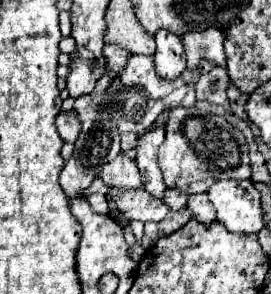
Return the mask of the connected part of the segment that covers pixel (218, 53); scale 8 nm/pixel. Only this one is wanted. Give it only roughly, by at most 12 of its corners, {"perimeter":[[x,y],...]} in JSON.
{"perimeter":[[220,27],[182,37],[188,67],[202,59],[226,67]]}

